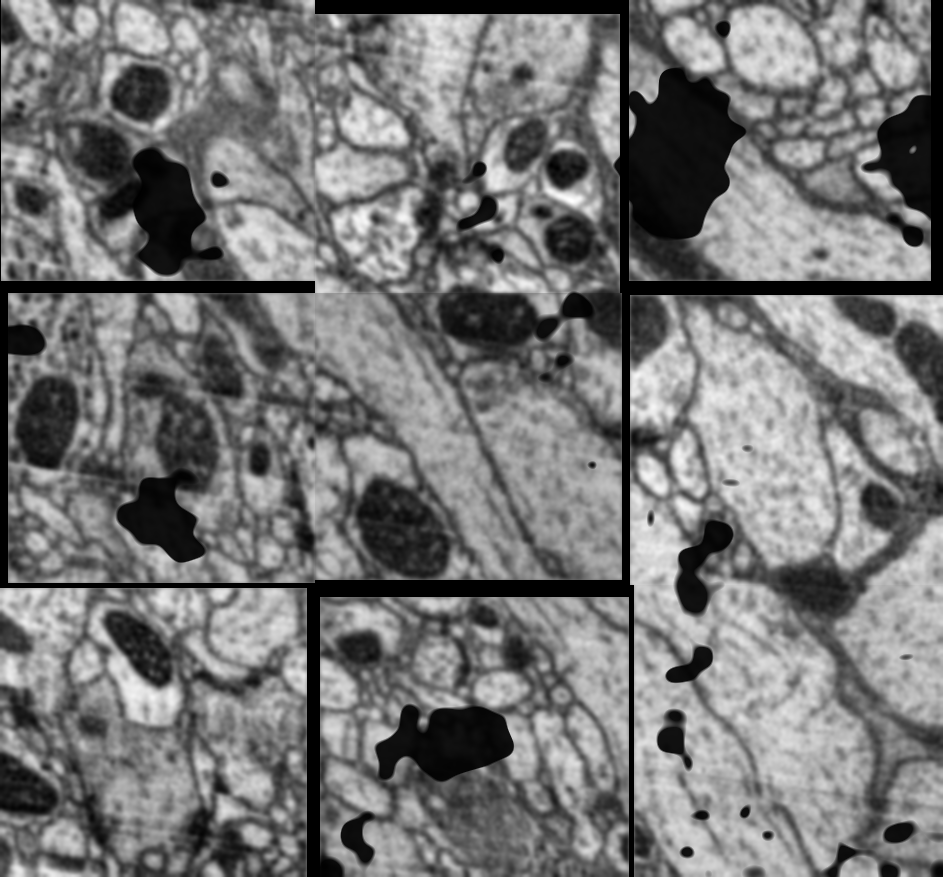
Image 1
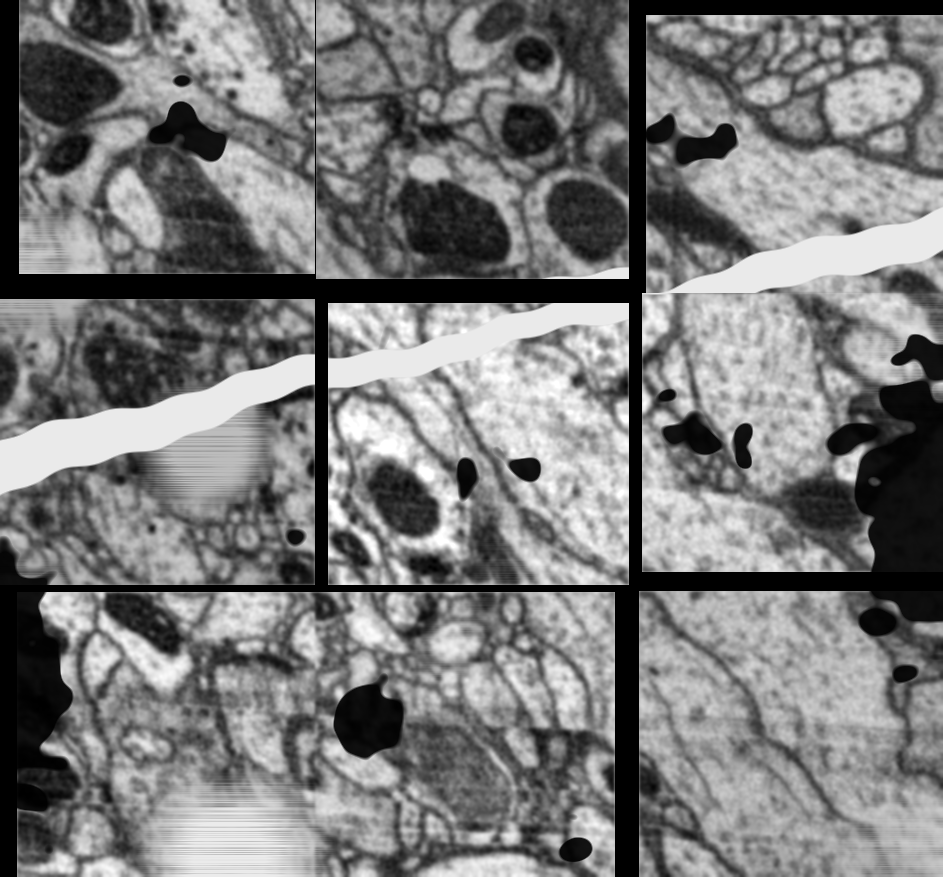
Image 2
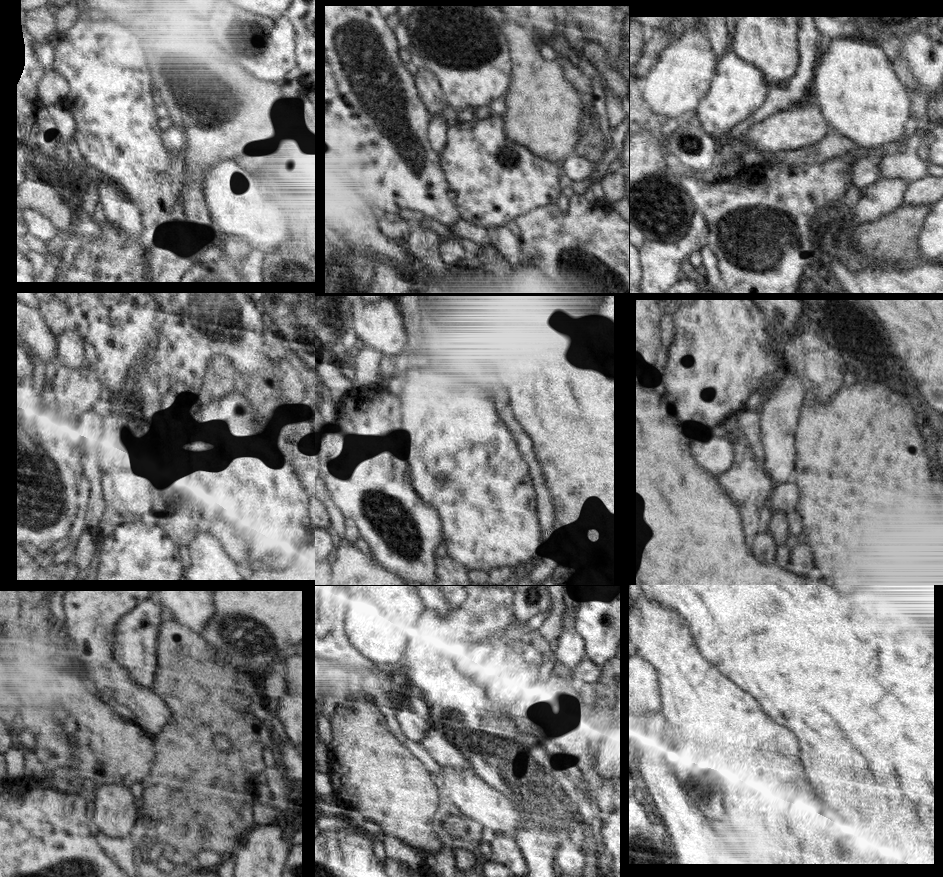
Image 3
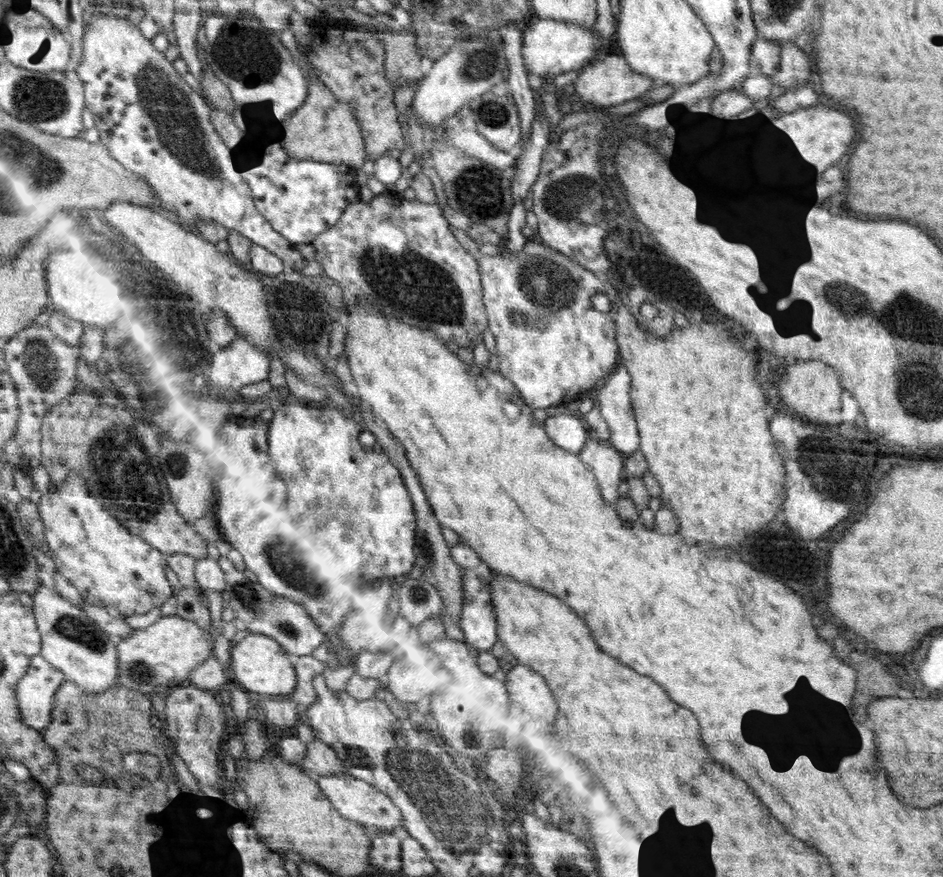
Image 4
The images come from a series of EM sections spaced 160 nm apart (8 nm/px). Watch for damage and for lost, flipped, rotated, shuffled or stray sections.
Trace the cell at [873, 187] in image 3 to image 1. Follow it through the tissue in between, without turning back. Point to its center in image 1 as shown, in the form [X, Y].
[799, 154]

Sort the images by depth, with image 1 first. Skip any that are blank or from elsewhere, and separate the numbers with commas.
1, 2, 4, 3

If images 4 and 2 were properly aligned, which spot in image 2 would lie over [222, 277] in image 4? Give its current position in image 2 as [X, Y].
[281, 201]

